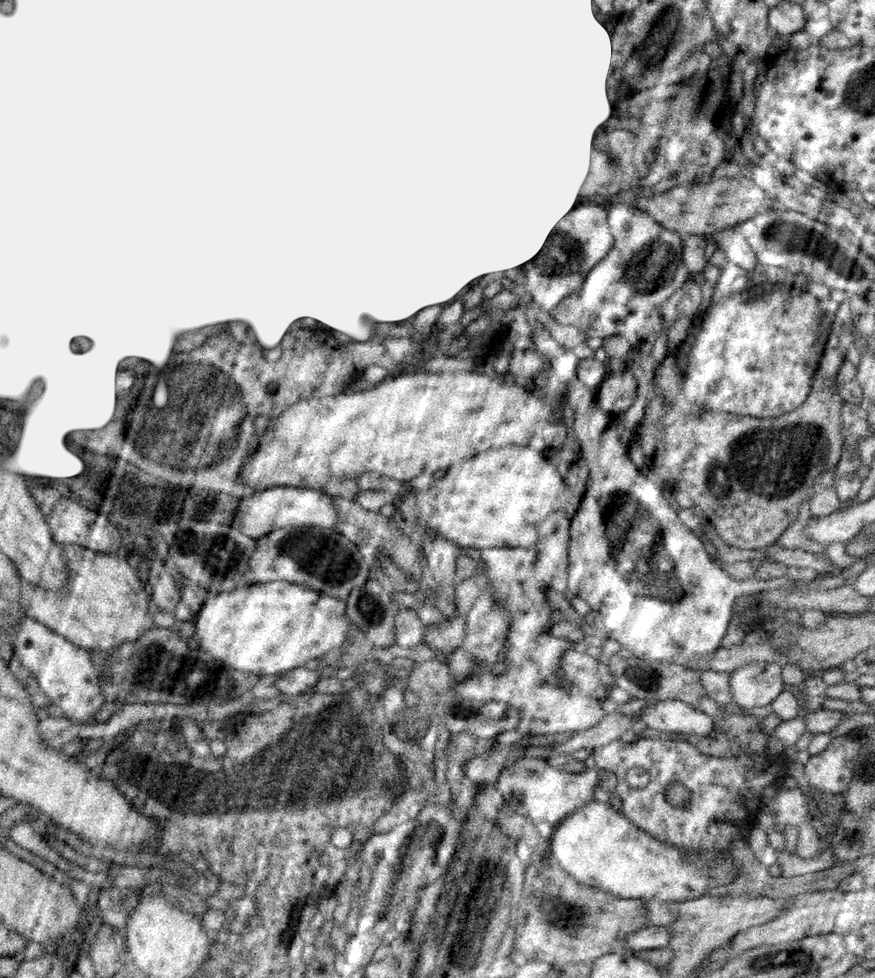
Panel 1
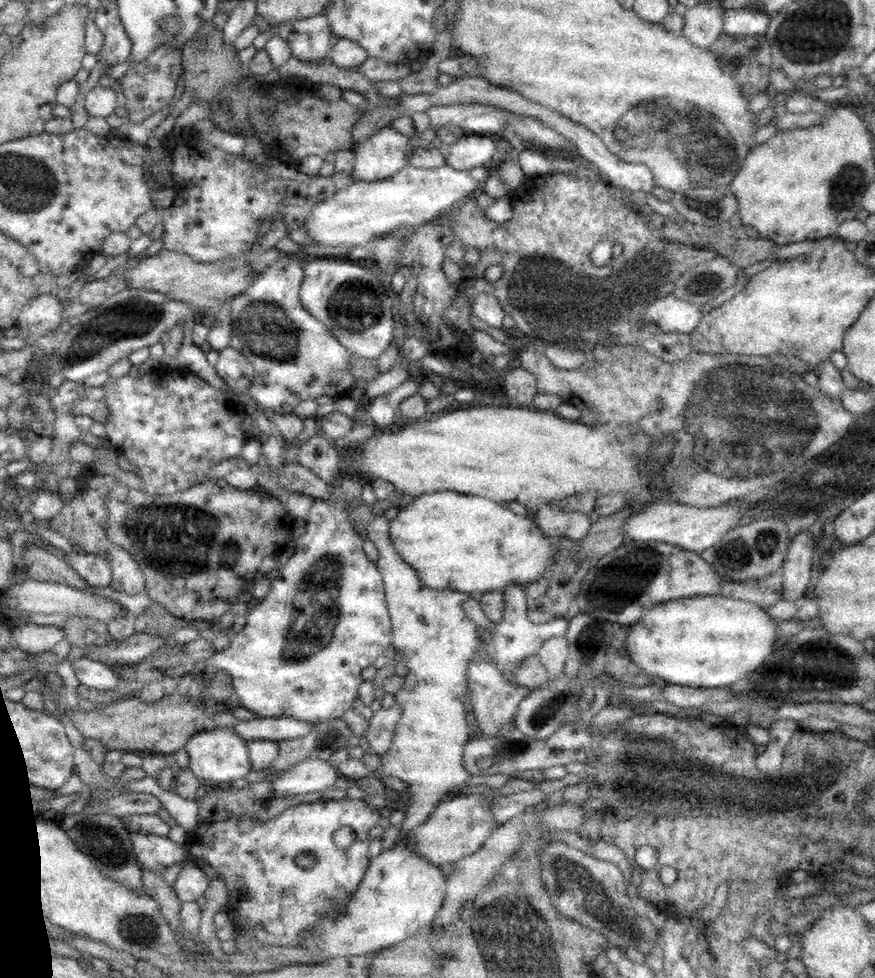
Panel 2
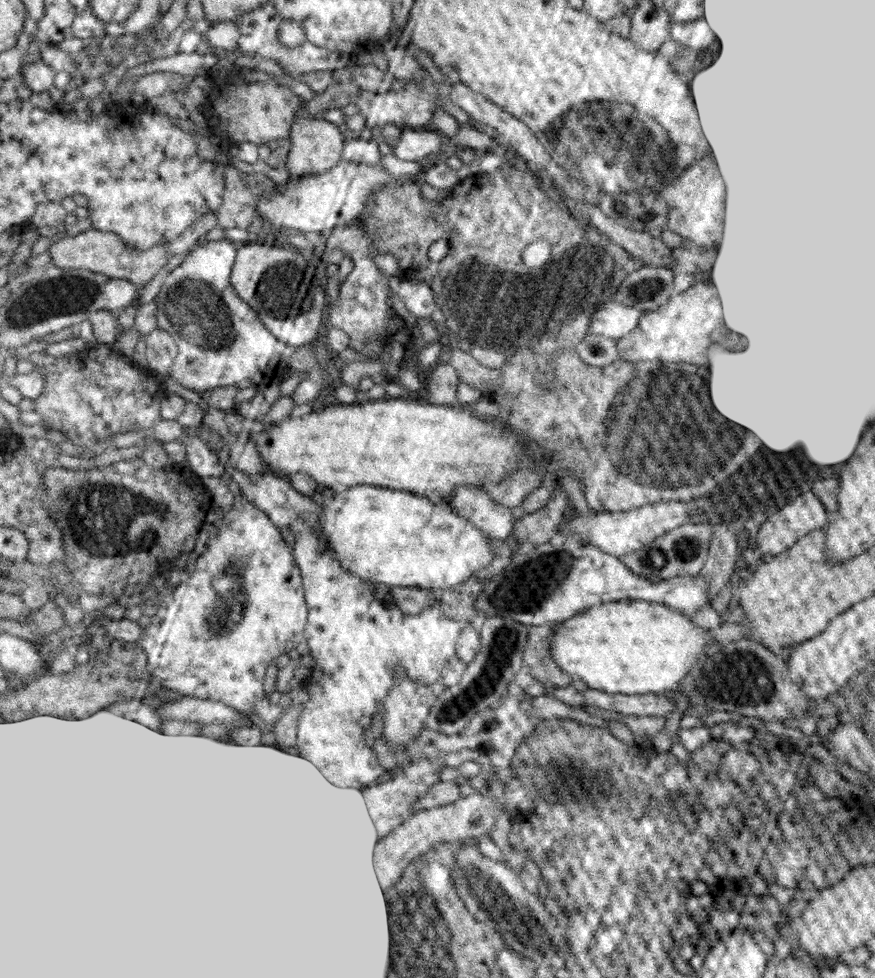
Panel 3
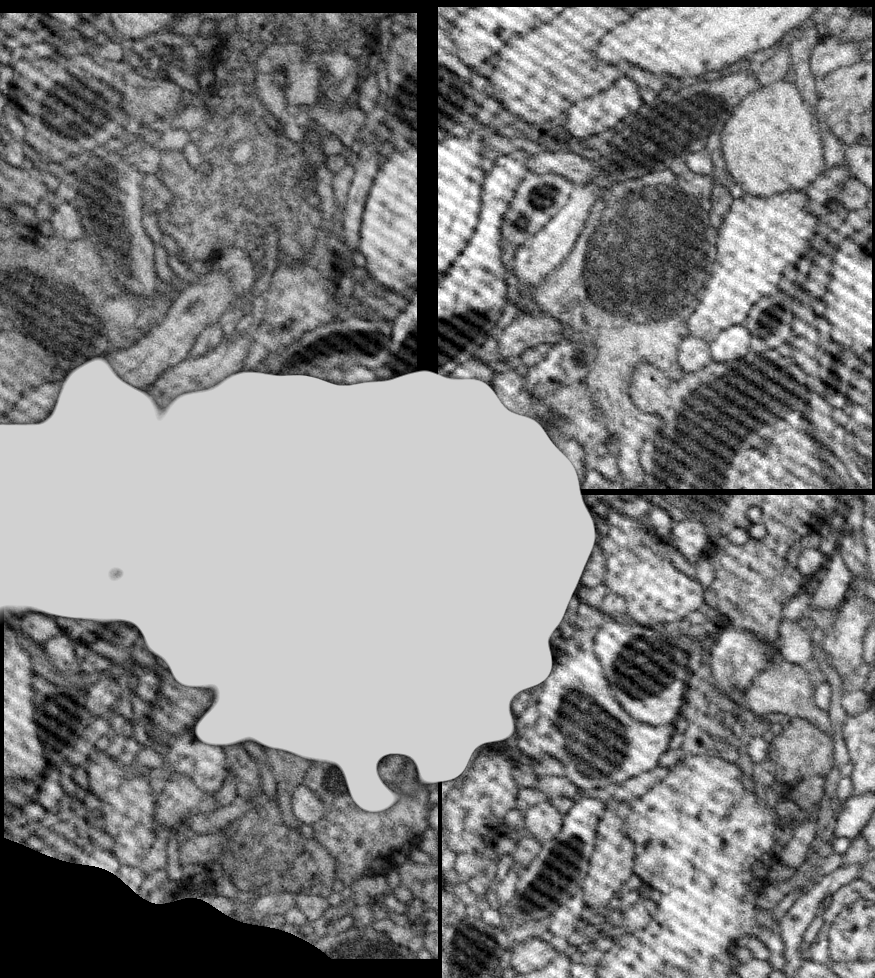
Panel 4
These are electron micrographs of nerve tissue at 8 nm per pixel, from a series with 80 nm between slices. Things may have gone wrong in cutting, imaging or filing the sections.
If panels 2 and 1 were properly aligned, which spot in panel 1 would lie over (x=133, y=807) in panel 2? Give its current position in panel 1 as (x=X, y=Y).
(x=844, y=721)

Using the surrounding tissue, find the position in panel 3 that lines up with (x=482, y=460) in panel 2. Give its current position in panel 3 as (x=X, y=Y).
(x=405, y=454)

